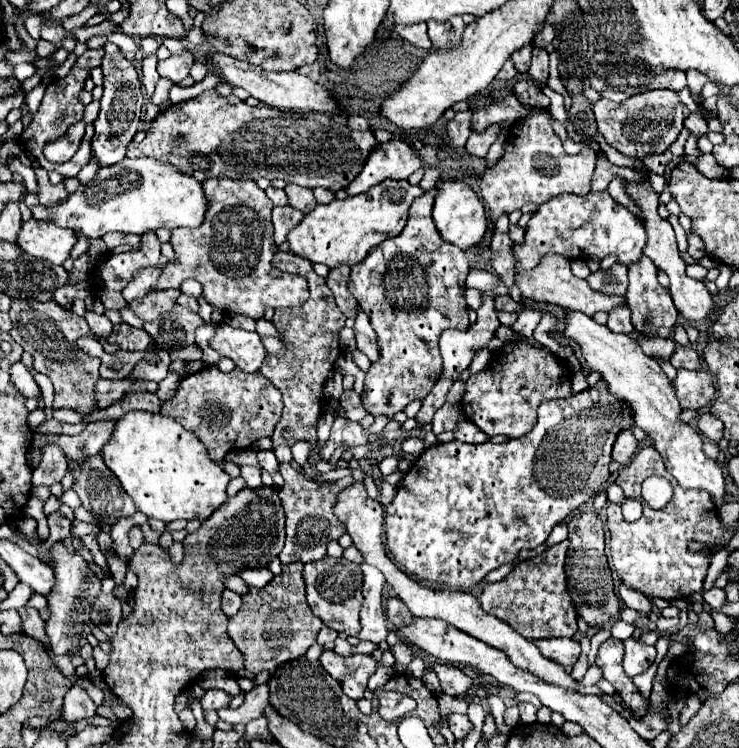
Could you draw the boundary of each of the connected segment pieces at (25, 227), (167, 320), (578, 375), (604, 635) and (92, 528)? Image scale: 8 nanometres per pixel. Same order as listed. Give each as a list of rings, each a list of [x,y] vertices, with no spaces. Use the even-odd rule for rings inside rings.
[[[31,218],[21,224],[21,234],[17,234],[17,246],[21,250],[51,264],[63,264],[75,242],[75,232],[69,232],[69,228],[61,228],[51,220]]]
[[[177,304],[171,312],[159,316],[153,322],[147,322],[145,330],[161,350],[175,352],[189,344],[195,344],[195,330],[203,324],[205,320],[197,312]]]
[[[577,370],[575,374],[573,374],[573,394],[579,394],[581,390],[585,390],[585,388],[589,388],[589,384],[587,384],[587,376],[589,376],[589,372],[585,372],[585,370]]]
[[[600,629],[591,638],[591,649],[590,649],[590,653],[588,654],[589,667],[595,664],[596,655],[598,653],[600,645],[610,637],[611,637],[610,630]]]
[[[75,519],[72,523],[71,534],[73,536],[83,537],[88,534],[97,534],[99,527],[93,524],[87,524],[83,521]]]

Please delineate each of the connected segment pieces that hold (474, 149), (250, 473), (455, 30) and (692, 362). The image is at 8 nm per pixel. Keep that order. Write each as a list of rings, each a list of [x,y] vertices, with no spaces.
[[[491,124],[489,128],[485,128],[483,132],[471,132],[467,144],[465,144],[465,150],[473,156],[479,156],[479,158],[485,158],[489,146],[497,140],[499,136],[499,130],[501,126],[499,124]]]
[[[241,466],[241,476],[245,478],[249,488],[259,488],[261,486],[261,470],[255,466]]]
[[[453,16],[447,22],[437,22],[437,20],[427,20],[429,26],[429,38],[433,42],[433,48],[453,48],[461,42],[461,32],[465,28],[461,16]]]
[[[677,346],[677,350],[671,356],[671,364],[675,368],[687,368],[687,370],[701,370],[701,360],[697,352],[691,346]]]

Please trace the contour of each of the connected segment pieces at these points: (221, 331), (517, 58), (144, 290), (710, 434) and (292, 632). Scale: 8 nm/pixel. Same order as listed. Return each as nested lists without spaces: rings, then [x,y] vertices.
[[[225,322],[217,326],[215,336],[209,340],[209,346],[221,356],[231,358],[235,366],[245,372],[257,372],[267,356],[267,350],[257,332],[231,328]]]
[[[525,44],[525,48],[519,48],[517,52],[513,52],[511,60],[515,64],[515,68],[525,74],[529,70],[529,60],[531,60],[531,50],[533,50],[533,44]]]
[[[141,268],[141,272],[123,288],[123,298],[127,302],[143,298],[157,284],[157,276],[159,276],[159,268]]]
[[[703,412],[697,420],[697,428],[705,434],[705,438],[709,438],[711,442],[719,442],[723,438],[723,422],[715,416],[711,416],[709,412]]]
[[[293,562],[291,570],[285,568],[287,566],[283,566],[283,572],[275,576],[265,588],[249,588],[249,594],[243,596],[241,610],[229,618],[227,632],[245,656],[245,670],[253,674],[259,674],[261,670],[275,672],[279,664],[303,656],[317,640],[317,634],[323,626],[323,622],[313,616],[305,600],[303,564]]]

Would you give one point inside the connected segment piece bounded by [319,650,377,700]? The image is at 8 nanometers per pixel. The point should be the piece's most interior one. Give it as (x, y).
(352, 673)

